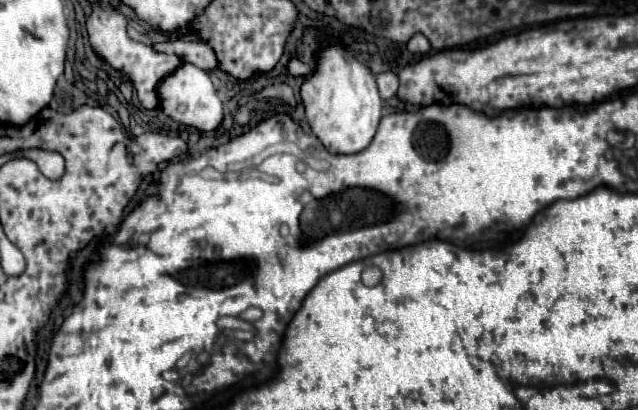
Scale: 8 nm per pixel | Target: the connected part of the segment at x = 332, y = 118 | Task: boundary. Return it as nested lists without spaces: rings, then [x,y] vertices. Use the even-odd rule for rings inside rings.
[[[338,43],[322,49],[318,55],[318,67],[314,75],[304,81],[300,95],[312,133],[334,155],[352,155],[364,151],[364,147],[372,143],[382,119],[382,99],[374,75],[368,67],[352,59]]]

